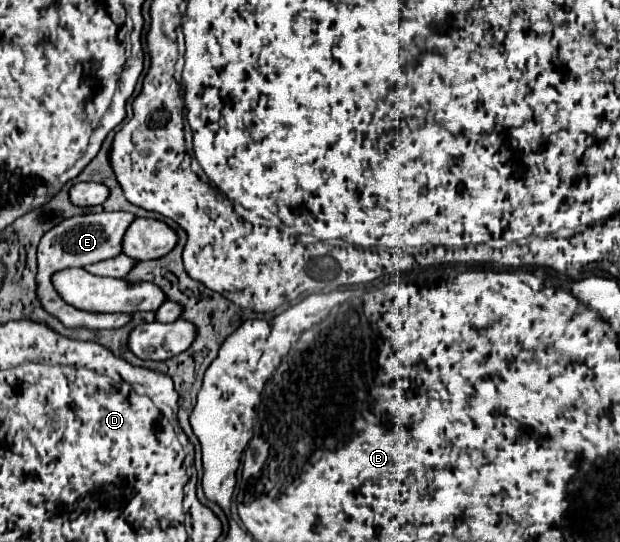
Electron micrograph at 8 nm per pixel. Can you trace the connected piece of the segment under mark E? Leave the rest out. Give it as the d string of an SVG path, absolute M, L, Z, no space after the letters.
M86 213L86 215L76 215L70 217L66 221L62 221L60 225L56 225L54 229L50 229L40 245L38 245L38 295L42 297L42 307L58 317L66 327L88 327L88 329L118 329L124 327L126 323L130 323L132 315L128 313L92 313L92 311L82 311L76 309L74 305L66 303L60 293L54 289L52 283L52 275L62 271L62 269L72 269L72 267L86 267L92 263L100 263L106 259L116 257L118 253L122 253L122 239L130 227L130 221L134 221L136 217L132 213Z

